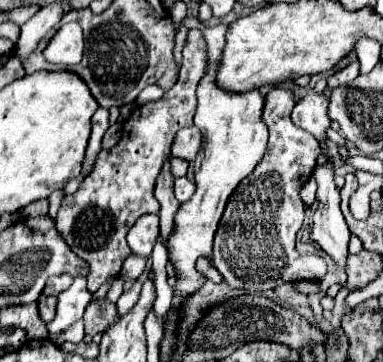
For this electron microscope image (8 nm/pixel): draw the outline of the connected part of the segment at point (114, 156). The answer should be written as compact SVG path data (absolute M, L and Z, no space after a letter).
M189 30L189 40L183 48L181 74L177 84L163 94L163 98L135 108L129 120L123 124L121 138L111 150L101 150L93 172L83 180L81 188L73 196L65 196L55 218L57 232L71 246L71 250L89 264L87 290L97 292L111 276L119 276L125 258L131 254L127 246L127 232L135 220L143 214L155 214L159 202L155 202L153 188L155 178L163 166L163 158L169 156L171 138L179 128L193 124L197 108L195 90L205 74L205 40L201 30Z

